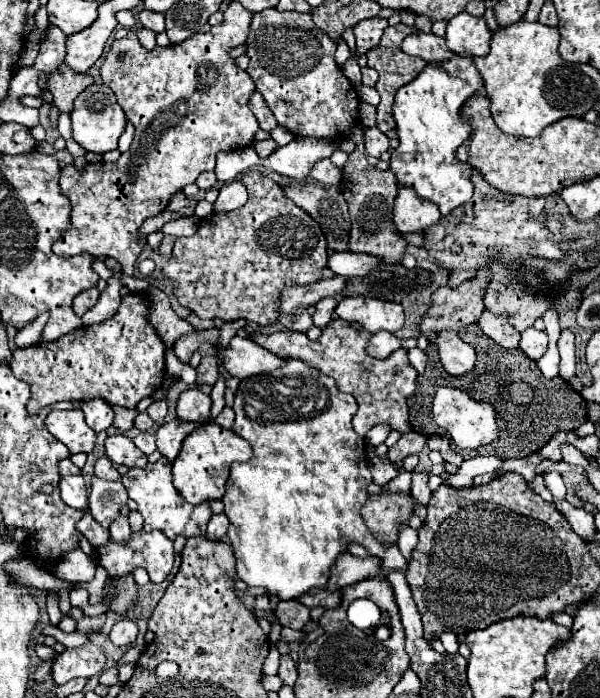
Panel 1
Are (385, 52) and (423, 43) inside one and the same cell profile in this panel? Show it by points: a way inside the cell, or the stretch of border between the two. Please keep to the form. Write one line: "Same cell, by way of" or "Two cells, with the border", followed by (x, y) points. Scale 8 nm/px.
Two cells, with the border (418, 31), (418, 33), (408, 35), (403, 41), (400, 41), (400, 49), (403, 50), (404, 53), (423, 59), (427, 63)

